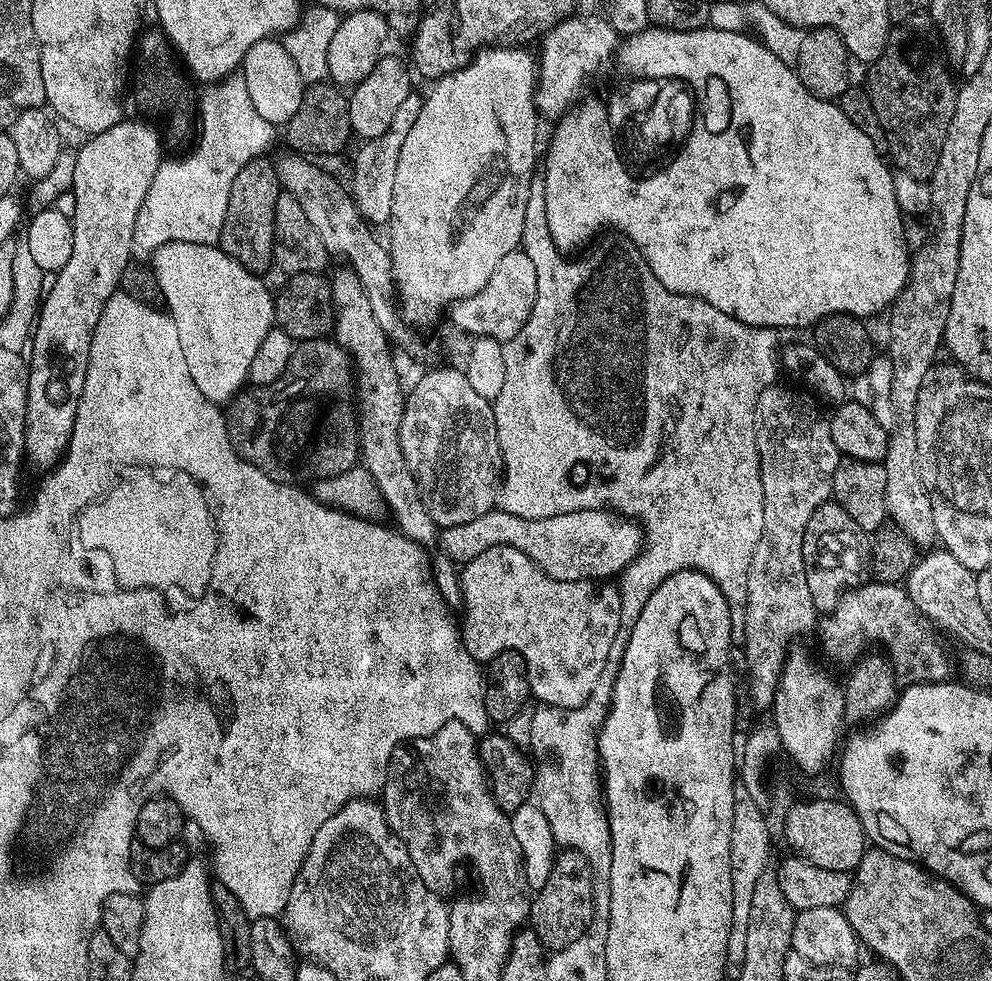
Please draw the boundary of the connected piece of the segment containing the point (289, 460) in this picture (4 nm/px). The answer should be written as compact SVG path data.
M335 339L301 340L293 347L282 378L273 384L252 386L241 391L227 409L226 419L228 436L238 455L280 484L308 486L311 480L319 482L334 478L357 467L361 455L353 358Z

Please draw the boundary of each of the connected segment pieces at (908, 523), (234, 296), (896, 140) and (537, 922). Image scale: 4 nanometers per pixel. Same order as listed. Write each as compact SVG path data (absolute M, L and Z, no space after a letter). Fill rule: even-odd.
M904 420L904 424L900 424L900 436L888 436L888 453L882 463L886 472L887 519L895 527L901 528L914 541L917 549L931 549L935 545L932 543L937 543L938 533L934 526L934 510L930 506L930 494L926 494L926 486L918 470L918 438L914 424L908 424L908 420Z
M170 242L169 244L161 243L159 247L156 257L150 260L150 265L157 276L162 304L163 302L165 304L163 304L163 307L168 315L172 317L174 326L178 326L178 343L181 344L182 354L186 358L186 368L190 370L190 376L194 378L194 386L198 386L198 390L202 390L202 394L206 399L217 406L227 405L249 383L248 371L250 370L250 362L254 362L254 354L258 354L258 346L262 346L262 338L266 338L266 334L274 327L276 301L273 289L268 289L260 281L263 279L257 273L246 270L246 266L242 266L234 258L226 255L219 246L195 244L194 242Z
M921 14L918 16L912 16L908 20L901 20L889 31L888 45L882 50L882 54L877 60L867 69L868 72L868 84L866 83L866 91L868 97L872 99L872 105L874 110L878 114L878 122L882 126L884 131L884 144L886 148L892 151L890 160L893 165L901 173L913 176L917 180L929 181L934 174L936 165L938 165L938 156L942 151L942 144L946 139L946 130L949 129L950 120L954 116L955 98L958 89L957 81L952 81L952 72L948 69L948 63L950 63L949 57L946 55L946 49L940 38L940 31L937 30L935 24L932 22L931 16L927 14Z
M572 848L557 851L550 878L546 878L546 886L535 889L530 901L530 930L538 934L545 949L565 948L570 946L570 942L578 942L592 923L596 911L590 862L586 862L586 858Z

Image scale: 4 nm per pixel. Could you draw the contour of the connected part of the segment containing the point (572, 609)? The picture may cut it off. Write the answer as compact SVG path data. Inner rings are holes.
M507 544L506 546L490 546L490 550L482 550L478 558L474 558L469 564L459 569L460 589L464 595L462 613L464 612L464 626L462 622L462 643L464 649L474 657L477 662L493 660L503 652L517 652L522 654L528 661L528 687L531 695L540 699L539 703L544 706L551 706L556 710L580 710L584 703L596 692L600 679L604 676L604 667L612 656L612 647L616 644L616 635L620 632L620 624L624 620L624 603L620 597L620 589L612 582L597 582L594 580L575 580L566 582L558 578L552 578L540 569L535 561L530 559L522 550Z

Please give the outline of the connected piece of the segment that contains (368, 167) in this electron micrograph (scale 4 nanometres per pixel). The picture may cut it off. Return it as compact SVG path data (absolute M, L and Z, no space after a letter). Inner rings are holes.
M413 90L406 94L406 99L394 113L394 122L378 138L363 141L356 152L356 161L352 164L352 185L350 191L358 210L369 225L387 225L392 219L394 210L394 178L398 171L398 154L402 154L402 146L406 143L406 134L410 134L410 126L414 126L414 118L418 118L418 110L424 105L421 93Z

